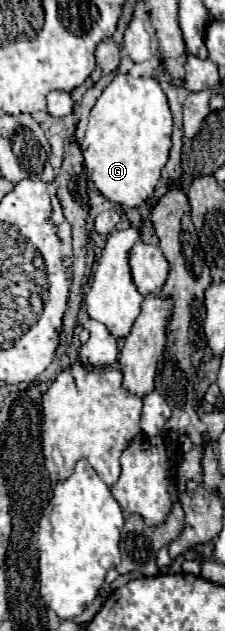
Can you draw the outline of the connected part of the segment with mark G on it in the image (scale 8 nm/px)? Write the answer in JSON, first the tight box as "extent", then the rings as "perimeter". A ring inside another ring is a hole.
{"extent":[82,74,172,208],"perimeter":[[[116,74],[88,116],[82,154],[92,184],[112,202],[134,208],[156,188],[172,148],[172,116],[166,94],[154,78]]]}

